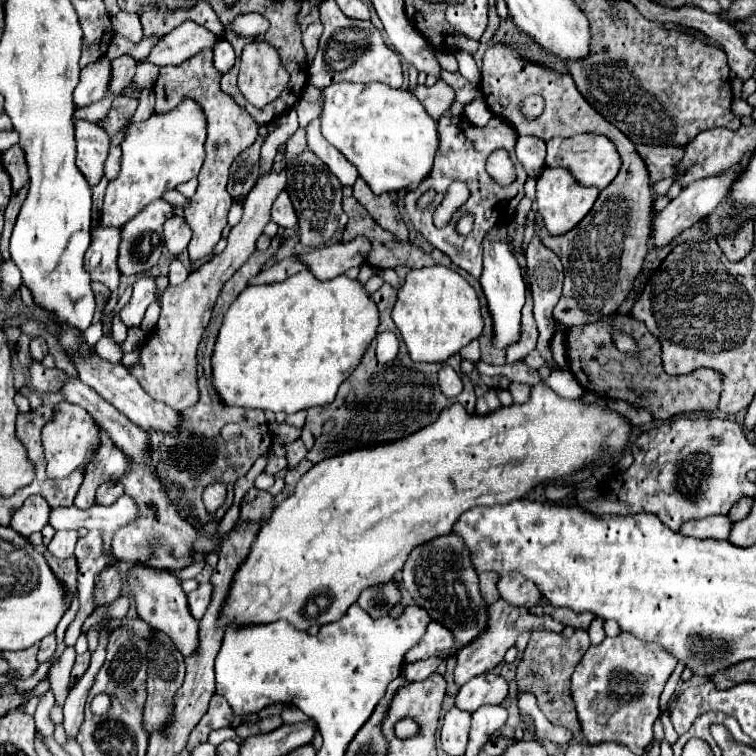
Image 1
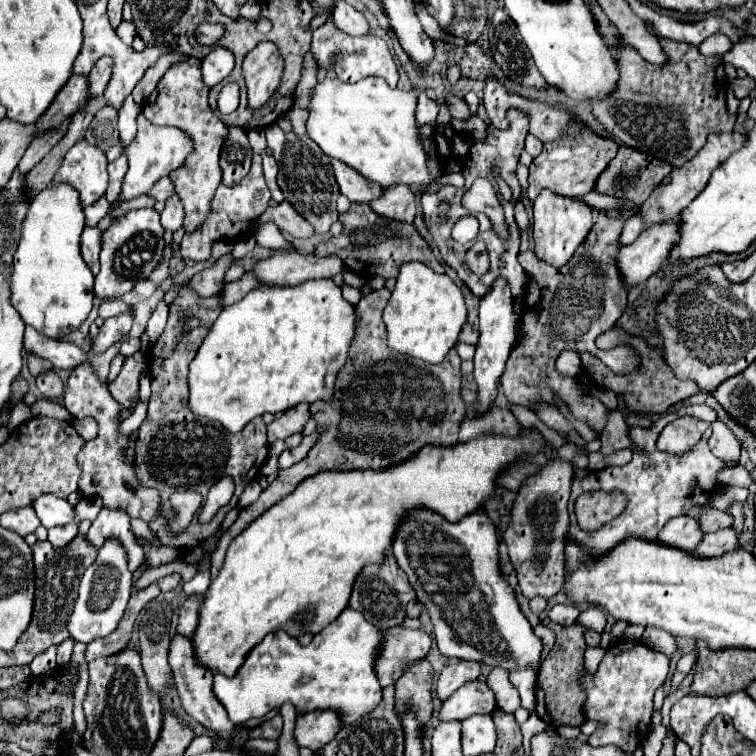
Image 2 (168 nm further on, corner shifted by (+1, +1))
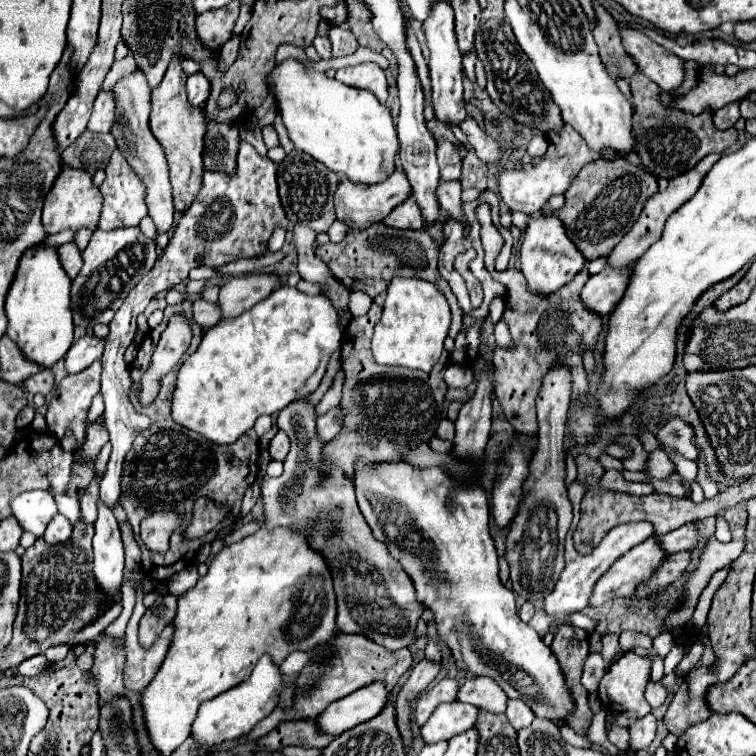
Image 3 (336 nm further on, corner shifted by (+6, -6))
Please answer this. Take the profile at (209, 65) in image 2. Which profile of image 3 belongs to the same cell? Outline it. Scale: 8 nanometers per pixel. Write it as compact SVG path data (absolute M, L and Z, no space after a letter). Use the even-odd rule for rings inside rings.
M201 71L193 73L187 79L187 95L189 95L189 101L195 107L199 107L207 101L207 97L209 97L209 79Z

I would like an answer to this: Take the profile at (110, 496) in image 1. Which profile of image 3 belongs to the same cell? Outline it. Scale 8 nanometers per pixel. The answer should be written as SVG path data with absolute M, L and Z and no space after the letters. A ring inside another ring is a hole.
M55 515L55 519L47 525L43 539L45 543L51 543L51 545L65 543L71 537L71 531L73 531L73 525L63 515Z

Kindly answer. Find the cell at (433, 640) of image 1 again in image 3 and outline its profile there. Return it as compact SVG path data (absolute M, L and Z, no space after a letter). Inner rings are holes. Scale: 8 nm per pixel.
M337 633L333 637L333 647L335 647L335 655L331 659L331 667L327 669L327 673L319 679L319 683L307 693L307 695L299 695L297 701L293 703L291 709L287 711L281 711L279 707L269 715L265 717L261 723L257 723L257 727L249 733L249 739L259 739L263 735L267 735L273 727L277 727L281 721L285 719L315 719L315 715L319 715L329 703L341 699L341 697L347 697L351 693L355 693L357 689L365 687L365 685L371 685L375 681L381 681L385 683L387 691L391 691L399 677L411 669L413 665L413 657L411 657L411 651L407 647L399 649L399 651L389 651L385 649L383 645L377 645L375 641L367 639L365 635L345 635L345 633Z

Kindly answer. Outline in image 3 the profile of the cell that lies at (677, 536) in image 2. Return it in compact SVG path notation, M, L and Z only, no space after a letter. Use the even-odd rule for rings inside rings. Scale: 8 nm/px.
M651 535L613 563L613 567L595 585L589 605L599 607L609 599L635 593L657 573L657 569L667 557L669 553L663 551L661 543L655 539L655 535Z

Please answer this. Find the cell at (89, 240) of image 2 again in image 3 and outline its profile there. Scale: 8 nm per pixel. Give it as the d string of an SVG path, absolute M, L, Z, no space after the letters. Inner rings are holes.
M65 243L59 247L59 257L63 263L63 269L67 271L69 277L79 275L81 267L83 267L83 257L81 257L81 249L75 243Z

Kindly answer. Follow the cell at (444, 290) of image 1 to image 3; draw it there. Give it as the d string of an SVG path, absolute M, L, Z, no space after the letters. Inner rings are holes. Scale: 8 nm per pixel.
M395 277L387 289L383 315L373 329L373 357L381 365L401 365L419 371L431 371L431 367L441 357L449 325L449 303L433 283L423 279Z

